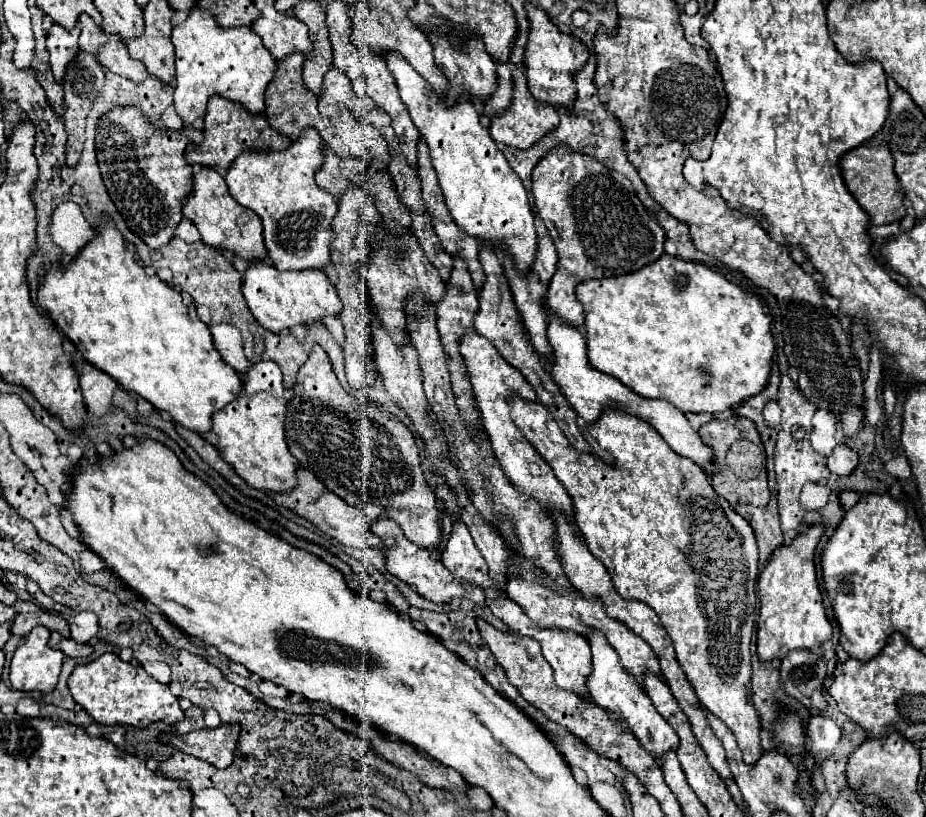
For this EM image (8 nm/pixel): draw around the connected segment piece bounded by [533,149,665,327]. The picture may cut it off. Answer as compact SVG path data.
M555 149L533 169L533 195L537 213L559 255L547 305L567 325L581 327L585 321L583 307L575 297L575 287L581 281L627 275L663 255L665 231L661 225L645 213L639 197L631 195L613 171L593 157Z

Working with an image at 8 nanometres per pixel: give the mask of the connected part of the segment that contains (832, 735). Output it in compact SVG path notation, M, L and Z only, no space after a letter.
M811 715L807 721L807 737L809 737L809 753L819 765L825 761L833 749L837 747L837 741L841 737L841 729L837 723L825 715Z

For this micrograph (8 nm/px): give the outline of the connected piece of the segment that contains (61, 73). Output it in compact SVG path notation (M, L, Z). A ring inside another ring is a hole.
M53 25L47 35L47 51L51 53L51 69L57 83L61 83L61 79L65 77L65 69L79 53L79 43L77 43L79 35L81 35L79 27L67 31L61 25Z

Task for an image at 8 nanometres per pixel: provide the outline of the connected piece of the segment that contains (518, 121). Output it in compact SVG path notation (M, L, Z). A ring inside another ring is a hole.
M515 67L515 93L513 93L513 105L509 111L505 111L499 117L491 119L491 137L497 143L509 145L513 149L531 149L535 143L539 143L545 135L549 135L557 125L559 125L559 115L553 107L539 103L527 89L527 77L525 77L525 67Z

